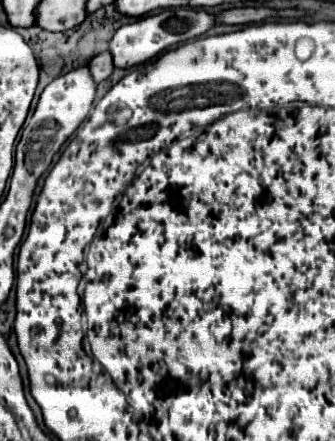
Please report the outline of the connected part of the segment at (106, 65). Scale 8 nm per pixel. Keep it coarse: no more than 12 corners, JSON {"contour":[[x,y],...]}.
{"contour":[[104,51],[90,61],[94,81],[108,79],[114,71],[112,53]]}

